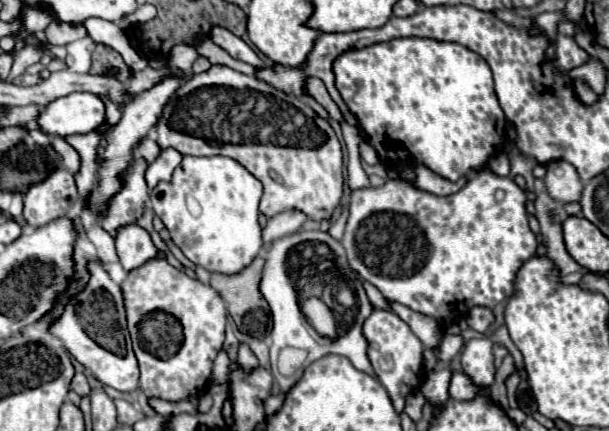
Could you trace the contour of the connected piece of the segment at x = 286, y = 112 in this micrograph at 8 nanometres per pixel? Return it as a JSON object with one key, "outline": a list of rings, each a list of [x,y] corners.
{"outline":[[[211,66],[207,72],[187,80],[167,102],[157,122],[159,148],[175,148],[191,156],[227,156],[237,160],[263,184],[259,210],[271,218],[283,210],[301,210],[311,220],[331,220],[333,210],[343,196],[341,144],[327,120],[317,116],[297,96],[271,88],[265,80],[245,76],[227,66]]]}

